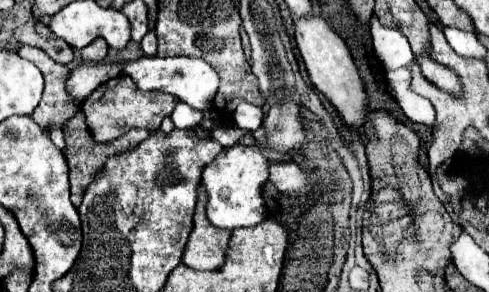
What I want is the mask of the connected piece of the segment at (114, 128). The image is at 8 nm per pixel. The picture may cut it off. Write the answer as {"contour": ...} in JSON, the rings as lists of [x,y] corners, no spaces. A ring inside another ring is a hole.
{"contour":[[[120,75],[120,77],[114,77],[110,81],[102,83],[82,103],[82,111],[86,115],[86,123],[88,123],[92,137],[98,143],[106,143],[106,141],[118,139],[132,127],[144,127],[148,131],[156,131],[160,127],[162,119],[172,113],[174,103],[176,103],[176,99],[172,95],[161,91],[140,91],[132,79],[128,79],[126,75]]]}

